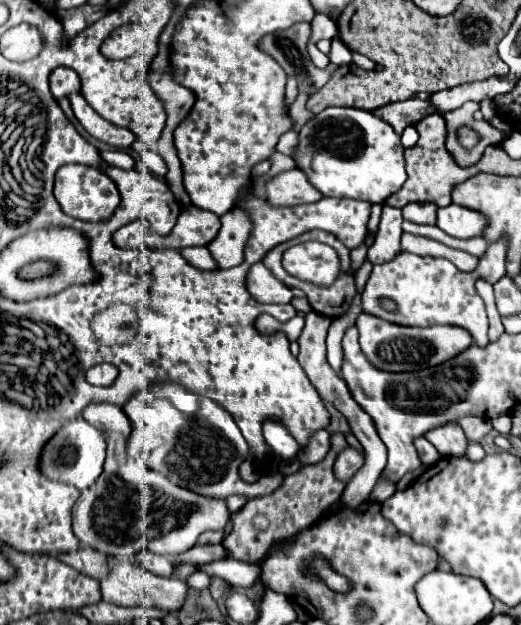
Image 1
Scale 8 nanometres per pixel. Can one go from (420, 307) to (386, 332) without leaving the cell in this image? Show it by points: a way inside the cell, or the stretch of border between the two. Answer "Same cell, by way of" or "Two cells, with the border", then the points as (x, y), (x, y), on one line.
Two cells, with the border (363, 312), (371, 313), (398, 325), (412, 327), (429, 327), (437, 324), (455, 325), (456, 327), (466, 329), (470, 333), (473, 337), (473, 344)

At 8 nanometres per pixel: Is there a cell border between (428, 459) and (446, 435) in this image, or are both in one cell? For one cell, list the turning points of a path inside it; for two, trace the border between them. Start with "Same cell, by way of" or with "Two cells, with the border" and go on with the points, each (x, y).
Two cells, with the border (424, 436), (438, 450), (438, 453), (440, 453), (441, 458)

